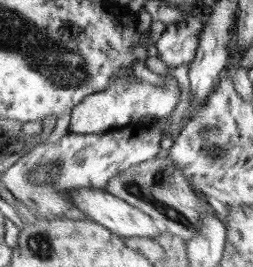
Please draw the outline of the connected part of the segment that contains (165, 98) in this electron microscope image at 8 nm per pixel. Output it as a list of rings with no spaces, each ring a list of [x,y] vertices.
[[[174,75],[161,77],[163,78],[162,86],[153,86],[147,81],[139,81],[134,76],[127,78],[118,76],[112,81],[107,91],[89,95],[77,107],[74,107],[74,111],[70,114],[69,131],[78,134],[105,133],[129,123],[137,123],[141,117],[168,118],[177,109],[183,93],[181,93],[181,83]]]

